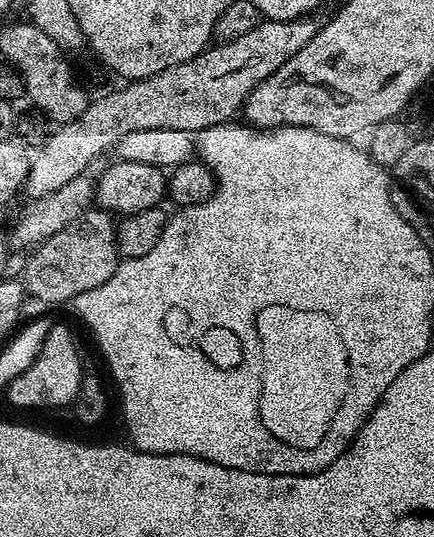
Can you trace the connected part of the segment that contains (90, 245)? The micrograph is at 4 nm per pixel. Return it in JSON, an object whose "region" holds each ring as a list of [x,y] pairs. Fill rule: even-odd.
{"region":[[[99,208],[87,209],[70,227],[58,231],[49,241],[35,246],[32,258],[24,269],[22,280],[27,296],[37,297],[48,305],[63,301],[75,302],[78,295],[94,287],[102,287],[114,275],[122,258],[116,249],[117,222],[113,214]]]}

